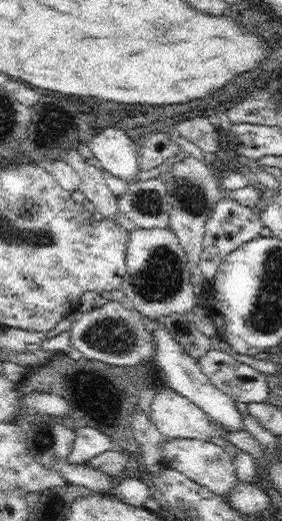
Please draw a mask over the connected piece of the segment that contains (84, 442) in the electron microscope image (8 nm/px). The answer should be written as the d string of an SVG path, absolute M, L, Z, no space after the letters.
M78 427L69 457L69 464L87 464L90 459L117 448L109 436L92 427Z

